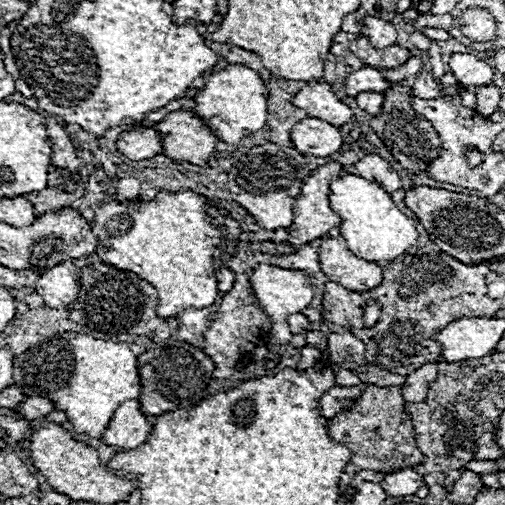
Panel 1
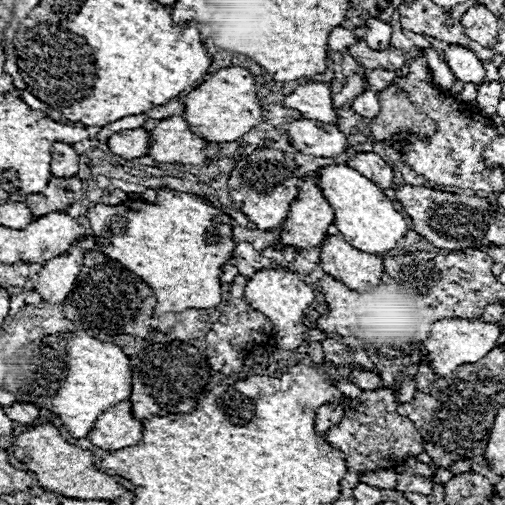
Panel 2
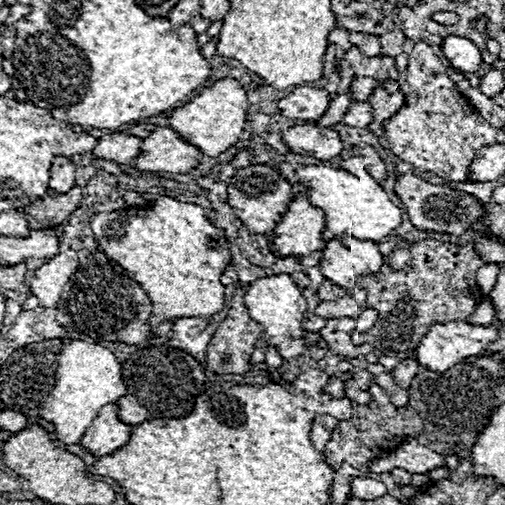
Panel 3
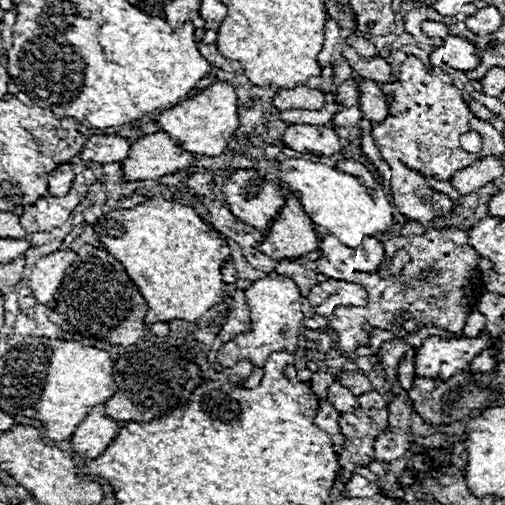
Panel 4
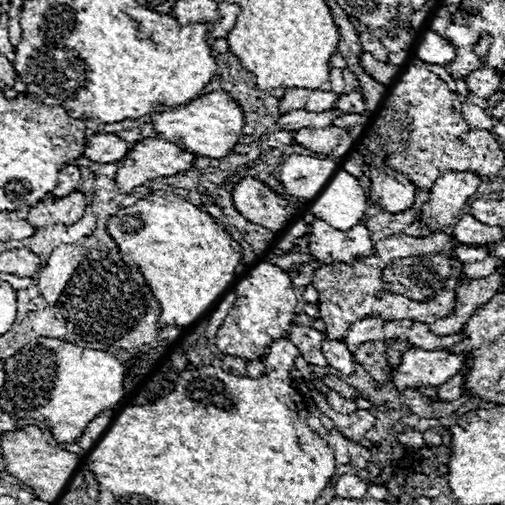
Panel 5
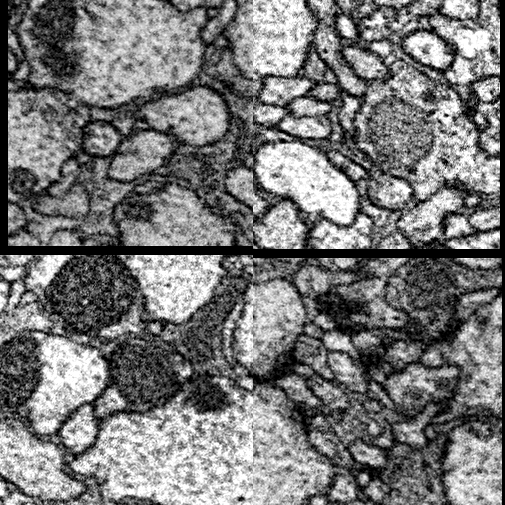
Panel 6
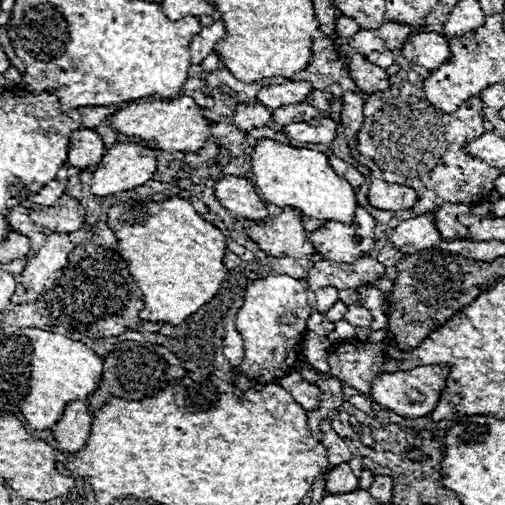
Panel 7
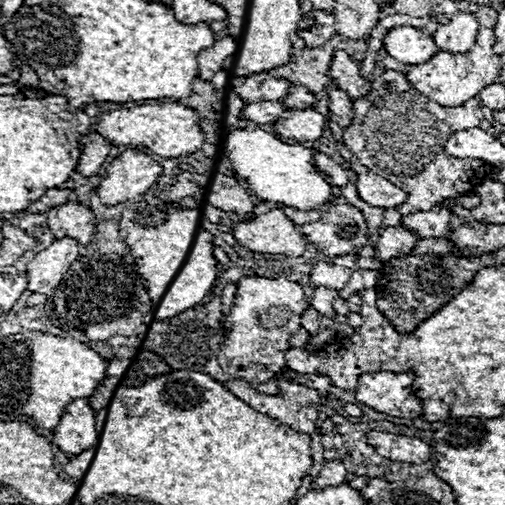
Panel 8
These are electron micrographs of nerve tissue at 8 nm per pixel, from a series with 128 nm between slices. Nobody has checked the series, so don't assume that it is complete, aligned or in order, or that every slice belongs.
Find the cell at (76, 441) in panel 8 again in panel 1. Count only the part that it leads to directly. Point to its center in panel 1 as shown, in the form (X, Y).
(128, 429)

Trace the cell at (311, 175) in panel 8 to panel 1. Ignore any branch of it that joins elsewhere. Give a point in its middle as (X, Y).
(375, 230)

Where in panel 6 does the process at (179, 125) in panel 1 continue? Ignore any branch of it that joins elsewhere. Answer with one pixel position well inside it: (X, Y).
(142, 152)

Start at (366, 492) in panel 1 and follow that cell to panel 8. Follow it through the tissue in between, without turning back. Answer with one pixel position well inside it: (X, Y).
(334, 472)

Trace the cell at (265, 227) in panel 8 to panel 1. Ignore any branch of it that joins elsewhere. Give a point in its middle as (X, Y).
(313, 218)

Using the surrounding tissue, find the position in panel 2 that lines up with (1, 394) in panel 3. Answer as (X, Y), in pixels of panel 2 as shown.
(2, 388)

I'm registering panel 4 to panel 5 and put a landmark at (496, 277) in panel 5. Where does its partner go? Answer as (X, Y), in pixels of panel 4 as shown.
(504, 275)

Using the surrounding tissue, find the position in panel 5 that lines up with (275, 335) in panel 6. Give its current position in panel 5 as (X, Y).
(268, 322)

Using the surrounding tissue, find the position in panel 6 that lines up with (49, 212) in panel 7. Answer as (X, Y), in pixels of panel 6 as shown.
(56, 205)

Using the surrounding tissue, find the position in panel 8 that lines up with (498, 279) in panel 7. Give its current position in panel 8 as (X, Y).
(491, 276)

